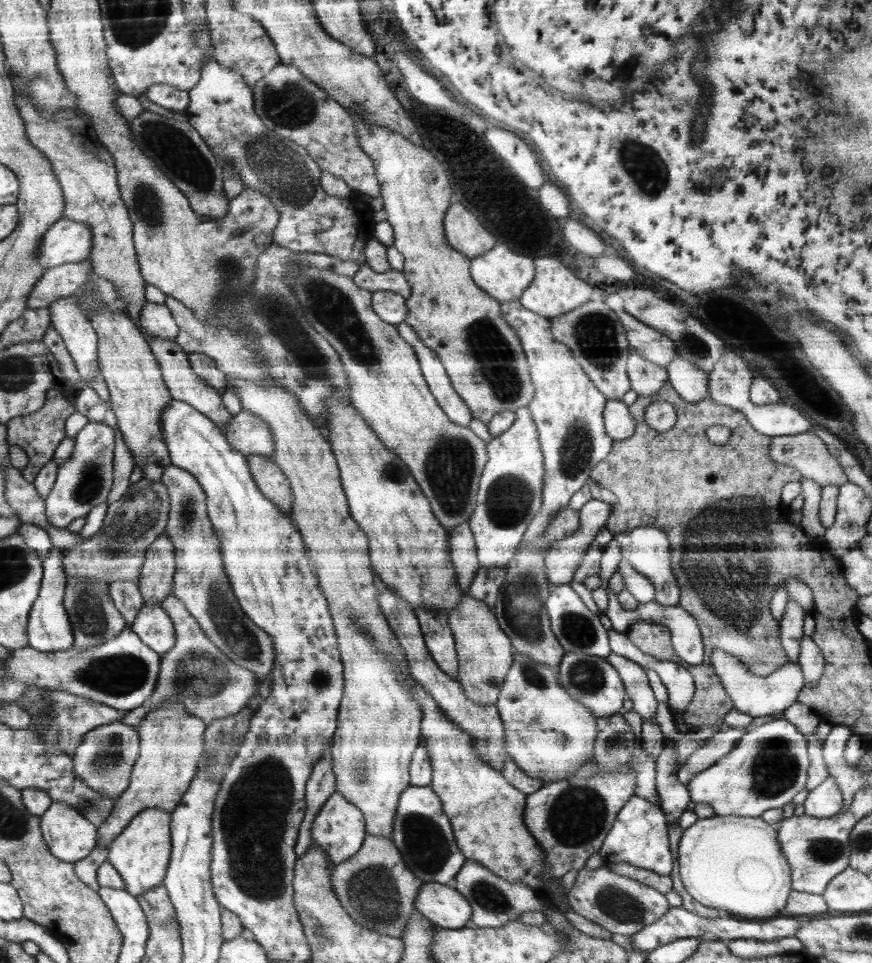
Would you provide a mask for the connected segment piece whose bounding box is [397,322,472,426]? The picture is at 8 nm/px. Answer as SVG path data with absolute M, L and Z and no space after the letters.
M406 322L397 325L400 337L413 346L428 388L450 421L468 426L472 414L454 390L450 377L434 350L422 343L419 335Z

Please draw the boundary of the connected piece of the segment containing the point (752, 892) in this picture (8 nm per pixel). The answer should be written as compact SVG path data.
M760 817L699 818L680 836L678 866L682 884L695 901L746 918L780 912L792 891L791 869L778 844L777 827Z

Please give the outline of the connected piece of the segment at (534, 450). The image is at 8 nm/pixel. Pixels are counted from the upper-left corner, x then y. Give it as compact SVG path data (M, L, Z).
M528 408L514 414L512 426L486 446L488 460L479 480L476 508L468 521L479 565L484 568L504 568L514 558L530 521L542 506L545 470L537 428Z

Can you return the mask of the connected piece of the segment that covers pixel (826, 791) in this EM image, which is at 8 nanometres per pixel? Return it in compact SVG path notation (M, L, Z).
M829 776L807 794L807 800L802 805L805 809L803 815L816 819L834 817L842 810L842 804L844 804L843 794L838 784L835 784Z

